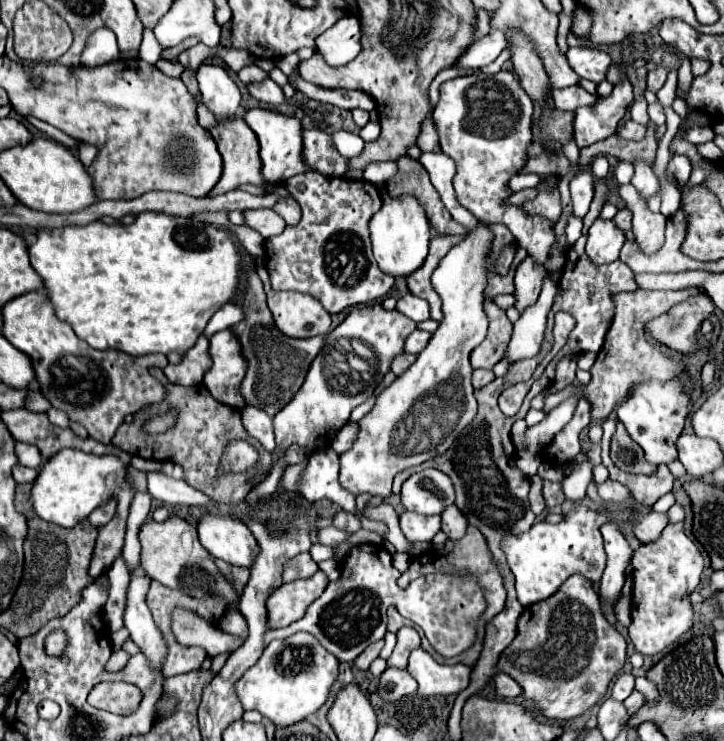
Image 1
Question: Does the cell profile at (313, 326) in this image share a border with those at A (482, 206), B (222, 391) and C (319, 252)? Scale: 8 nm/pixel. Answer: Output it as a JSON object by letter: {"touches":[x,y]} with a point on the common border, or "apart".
{"A":"apart","B":"apart","C":{"touches":[294,291]}}

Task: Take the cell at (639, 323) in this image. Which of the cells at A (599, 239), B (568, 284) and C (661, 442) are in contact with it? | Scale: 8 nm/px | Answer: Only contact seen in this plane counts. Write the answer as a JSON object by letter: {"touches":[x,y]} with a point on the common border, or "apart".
{"A":"apart","B":{"touches":[613,314]},"C":{"touches":[645,380]}}

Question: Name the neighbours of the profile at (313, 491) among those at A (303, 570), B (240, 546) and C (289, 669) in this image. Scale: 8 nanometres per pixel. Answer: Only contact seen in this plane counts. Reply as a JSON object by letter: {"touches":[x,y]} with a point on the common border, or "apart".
{"A":"apart","B":"apart","C":"apart"}

